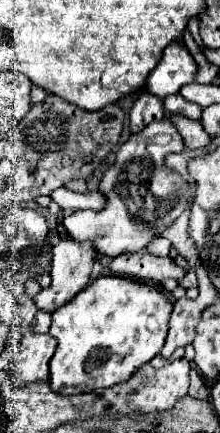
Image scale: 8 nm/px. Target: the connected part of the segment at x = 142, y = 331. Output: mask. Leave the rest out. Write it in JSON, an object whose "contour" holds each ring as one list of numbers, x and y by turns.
{"contour":[[101,275,81,289,71,303,53,313,49,333,57,339,49,385,61,395,111,387,131,377,163,347,171,315,171,295,153,281]]}

